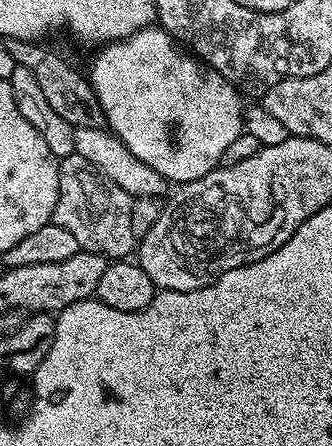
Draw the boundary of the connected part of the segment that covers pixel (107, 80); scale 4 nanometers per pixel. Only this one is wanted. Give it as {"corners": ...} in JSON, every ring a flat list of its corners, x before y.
{"corners":[[160,27,140,29,132,37,126,37,124,41,106,44,102,49,105,50,94,59,93,70,88,71,87,80,93,86,93,94,97,96,97,101,101,105,101,112,104,120,107,122,108,128,131,151,131,155,137,157,143,163,149,165,149,167,153,167,169,183,194,181,203,175,207,175,213,169,218,168,223,151,227,151,227,146,243,132,243,105,237,102,237,96,239,96,238,90,230,85,229,82,222,79,220,75,213,72,212,69,202,64,200,60,194,59,188,52,178,48,173,38]]}

